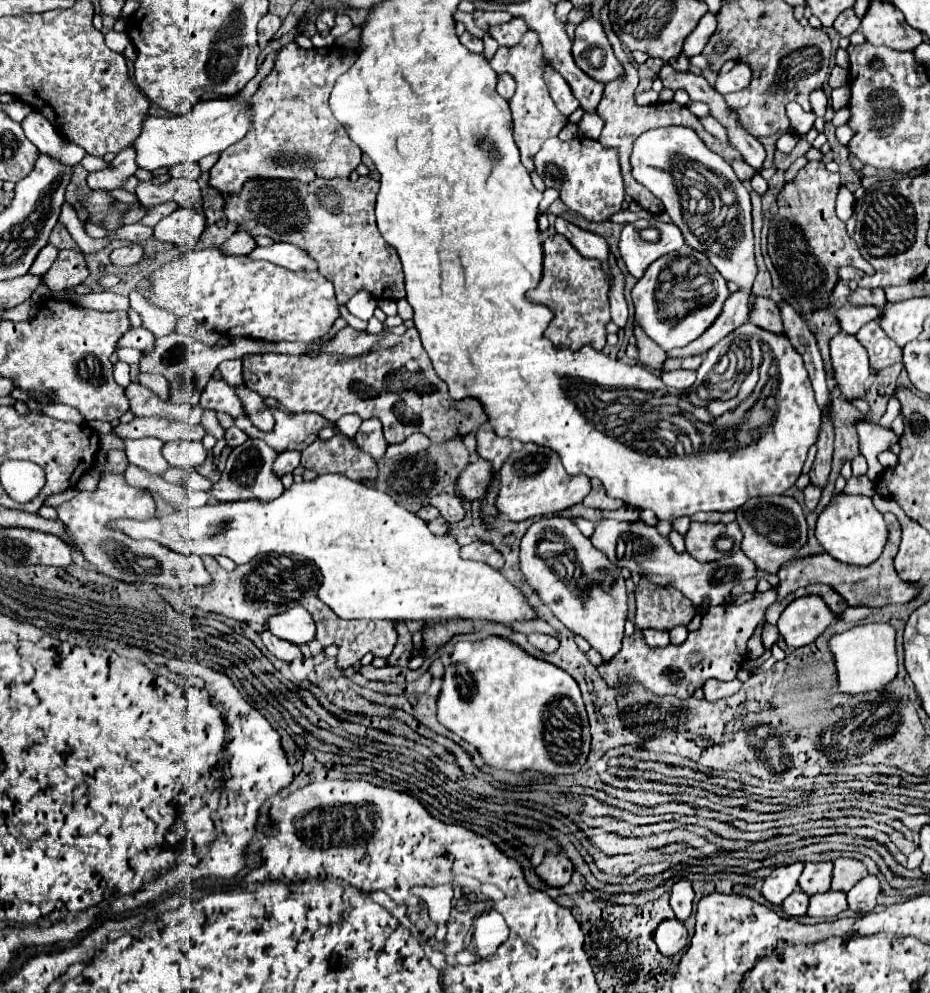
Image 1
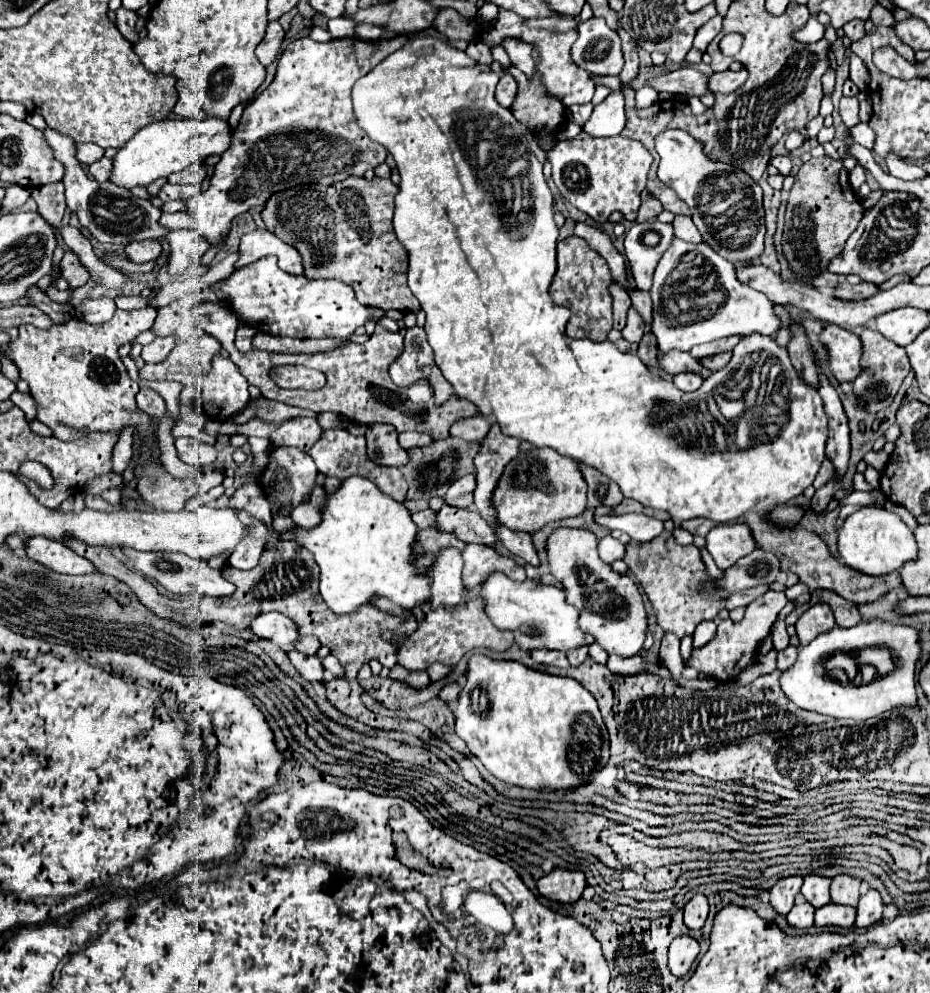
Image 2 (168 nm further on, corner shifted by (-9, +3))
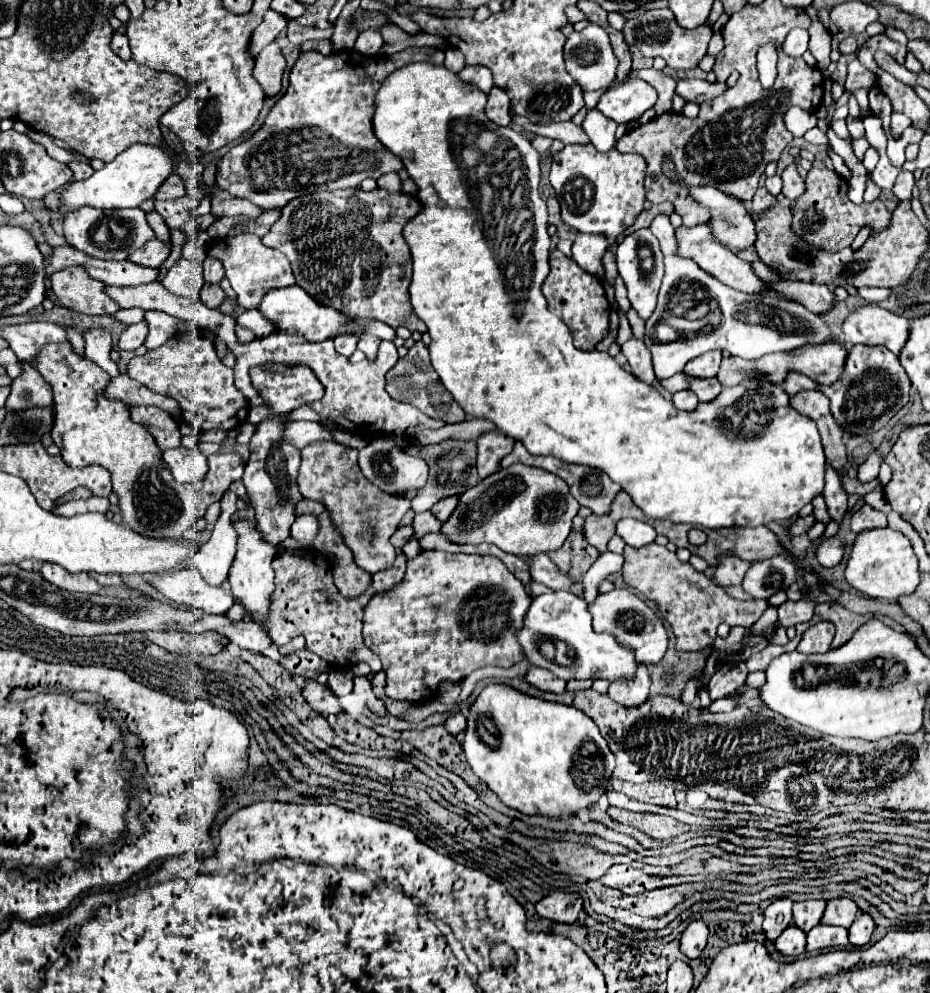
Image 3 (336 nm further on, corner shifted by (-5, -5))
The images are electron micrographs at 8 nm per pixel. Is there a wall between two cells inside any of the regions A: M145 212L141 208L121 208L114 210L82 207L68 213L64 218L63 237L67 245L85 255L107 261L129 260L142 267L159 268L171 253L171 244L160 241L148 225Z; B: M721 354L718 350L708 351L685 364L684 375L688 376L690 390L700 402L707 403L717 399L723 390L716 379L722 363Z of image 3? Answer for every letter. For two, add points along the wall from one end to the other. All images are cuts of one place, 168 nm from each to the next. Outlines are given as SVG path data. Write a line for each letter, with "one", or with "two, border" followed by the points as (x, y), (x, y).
A: two, border (155, 237), (149, 238), (139, 246), (128, 259)
B: two, border (715, 377), (701, 378), (688, 378)

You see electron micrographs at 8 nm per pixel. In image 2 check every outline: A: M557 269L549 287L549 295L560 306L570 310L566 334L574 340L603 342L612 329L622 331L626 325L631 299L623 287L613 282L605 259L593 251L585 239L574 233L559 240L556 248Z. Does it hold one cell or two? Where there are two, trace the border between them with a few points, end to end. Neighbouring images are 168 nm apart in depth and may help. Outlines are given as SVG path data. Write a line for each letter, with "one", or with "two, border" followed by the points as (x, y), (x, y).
A: two, border (613, 282), (608, 289), (612, 297), (612, 328)

